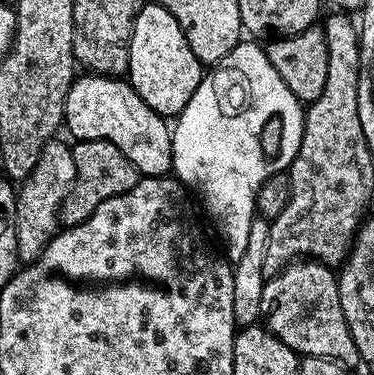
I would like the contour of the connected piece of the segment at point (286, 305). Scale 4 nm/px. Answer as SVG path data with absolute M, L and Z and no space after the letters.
M300 258L287 265L277 276L266 281L264 292L261 294L260 310L265 317L265 327L272 332L285 346L289 346L300 357L326 356L338 357L342 348L354 349L353 334L345 322L345 314L341 310L339 297L339 282L336 273L326 264L319 263L314 258Z

